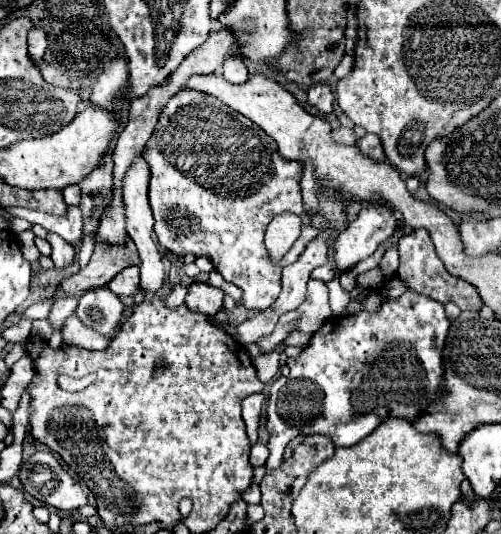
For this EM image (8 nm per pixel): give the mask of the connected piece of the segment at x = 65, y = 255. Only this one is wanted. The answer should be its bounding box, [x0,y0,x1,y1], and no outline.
[46,234,76,270]

